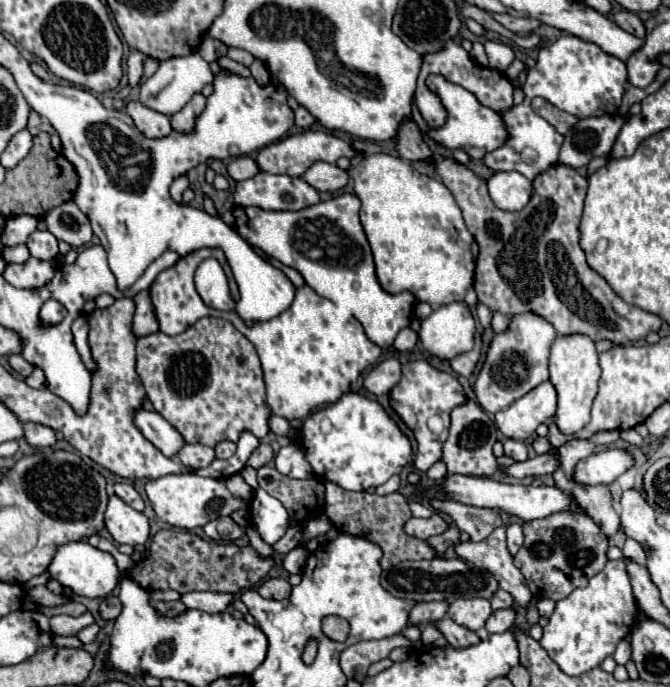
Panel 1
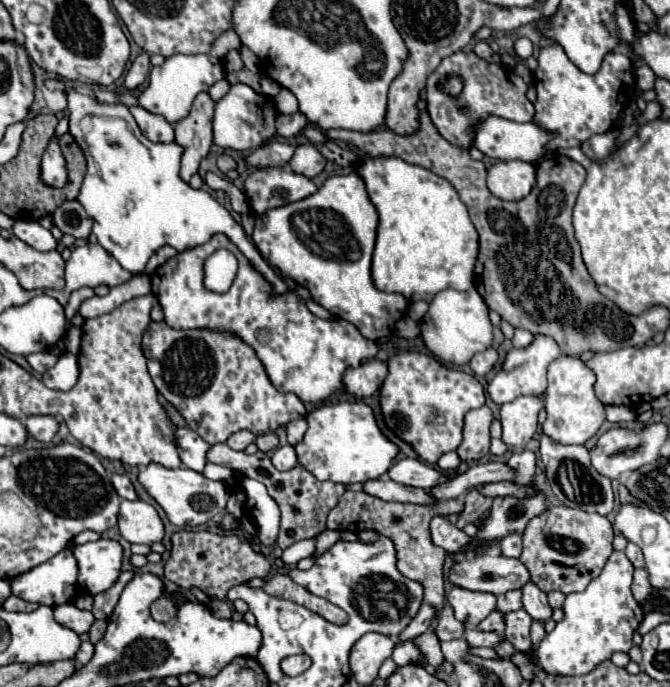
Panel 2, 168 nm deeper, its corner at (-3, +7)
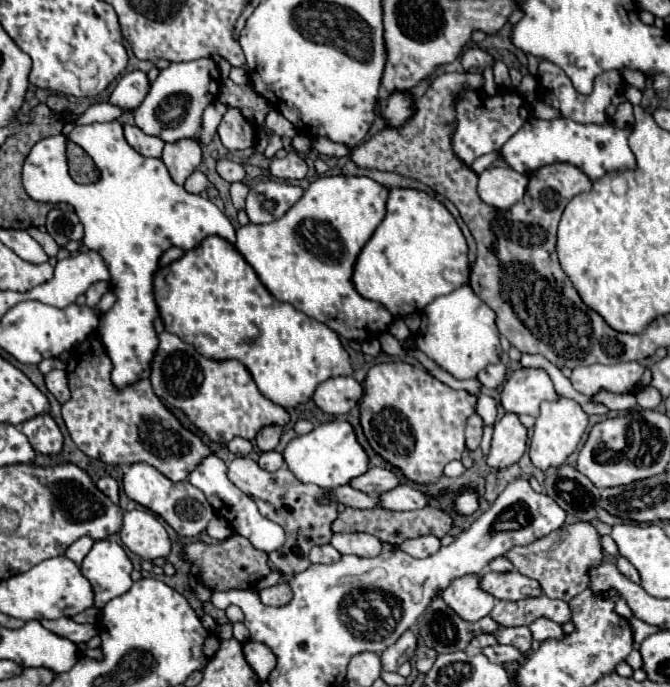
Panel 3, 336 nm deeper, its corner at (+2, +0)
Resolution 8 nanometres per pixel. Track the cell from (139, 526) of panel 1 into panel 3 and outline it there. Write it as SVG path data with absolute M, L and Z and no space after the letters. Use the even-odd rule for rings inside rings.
M131 510L123 514L121 542L145 560L165 558L171 552L171 540L161 522L147 510Z

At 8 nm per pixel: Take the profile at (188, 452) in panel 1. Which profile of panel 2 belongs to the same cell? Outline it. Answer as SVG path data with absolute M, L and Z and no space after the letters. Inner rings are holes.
M226 443L212 445L212 449L208 451L208 461L216 463L216 465L230 467L234 473L244 473L246 477L256 479L256 481L266 485L268 495L278 503L280 513L282 513L280 535L276 541L276 545L280 549L286 549L286 547L290 547L302 539L318 537L326 529L326 517L328 517L330 509L334 509L338 505L340 497L346 491L346 485L342 485L342 483L330 483L330 481L314 479L314 475L310 475L310 471L306 471L300 465L290 469L290 471L276 471L276 467L272 465L272 461L268 459L266 453L256 451L254 455L246 455L244 451L230 449Z

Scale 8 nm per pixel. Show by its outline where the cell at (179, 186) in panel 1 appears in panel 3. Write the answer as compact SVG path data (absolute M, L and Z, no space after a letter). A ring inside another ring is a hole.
M185 138L185 140L177 140L173 144L167 144L161 160L165 162L171 178L177 184L185 184L185 180L201 164L201 156L203 156L203 146L201 146L199 138Z

